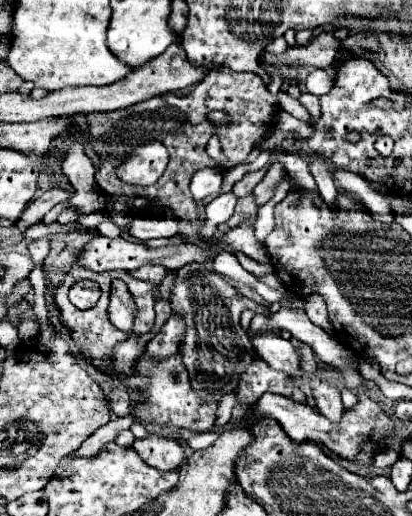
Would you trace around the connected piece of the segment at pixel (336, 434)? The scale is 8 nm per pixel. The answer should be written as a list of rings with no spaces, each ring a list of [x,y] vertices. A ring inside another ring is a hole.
[[[262,394],[262,398],[258,398],[258,402],[246,410],[246,418],[274,418],[292,440],[314,438],[318,444],[328,446],[332,452],[350,460],[358,460],[360,464],[370,464],[372,456],[384,450],[384,440],[394,428],[394,422],[384,414],[384,410],[364,394],[358,396],[358,404],[352,410],[344,412],[338,426],[330,424],[322,414],[308,408],[308,404],[296,402],[282,394]]]

